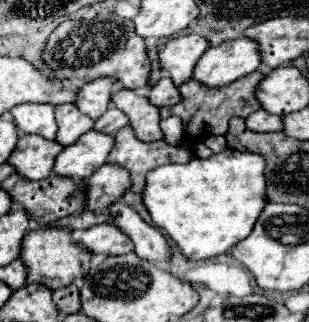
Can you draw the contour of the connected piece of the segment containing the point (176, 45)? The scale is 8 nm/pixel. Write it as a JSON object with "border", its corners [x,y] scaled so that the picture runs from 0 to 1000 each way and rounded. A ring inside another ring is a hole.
{"border":[[[608,106],[583,118],[557,118],[518,161],[518,199],[544,217],[550,242],[570,267],[621,248],[628,211],[654,168],[680,149],[680,130],[660,112]]]}

